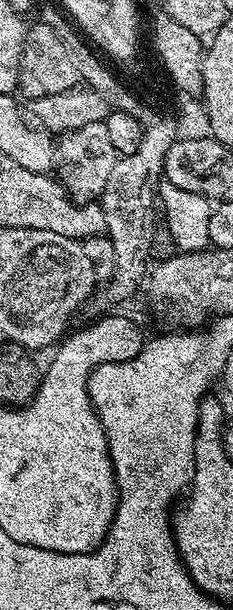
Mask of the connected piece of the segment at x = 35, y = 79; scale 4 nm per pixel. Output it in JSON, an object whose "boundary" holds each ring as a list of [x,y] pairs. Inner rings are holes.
{"boundary":[[[42,23],[32,24],[27,30],[21,51],[18,92],[24,93],[27,99],[38,99],[45,95],[57,95],[81,87],[86,79],[93,81],[95,85],[101,85],[101,81],[111,81],[115,73],[113,71],[105,73],[107,65],[101,59],[93,61],[85,53],[88,47],[87,43],[67,44],[66,39],[53,31],[53,28]]]}

